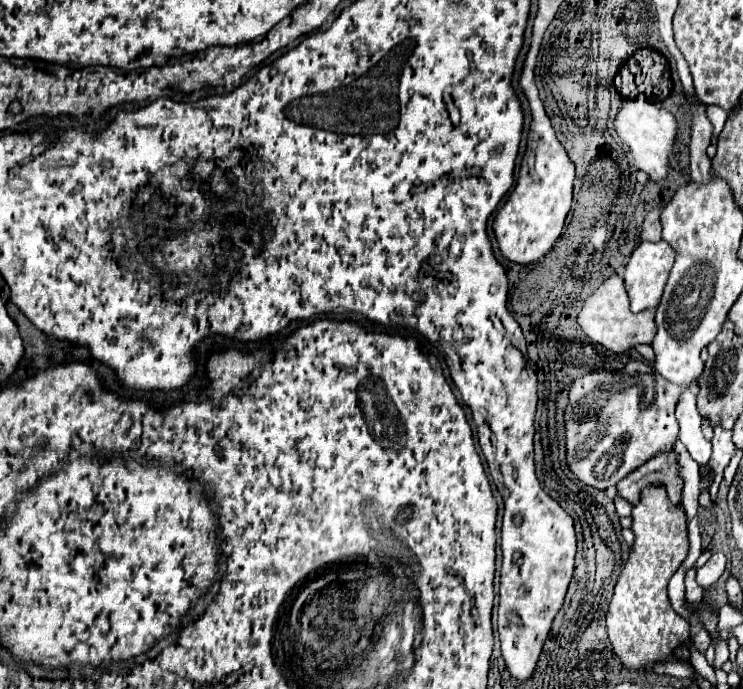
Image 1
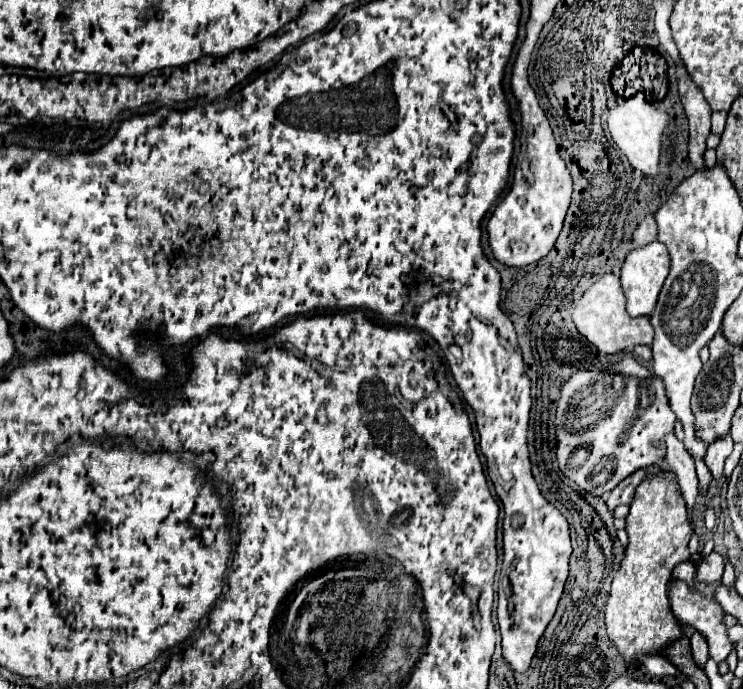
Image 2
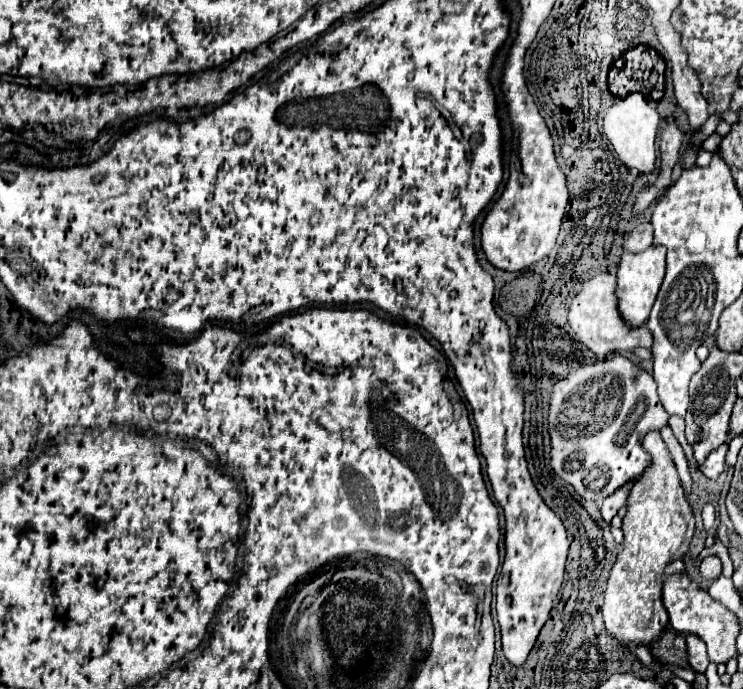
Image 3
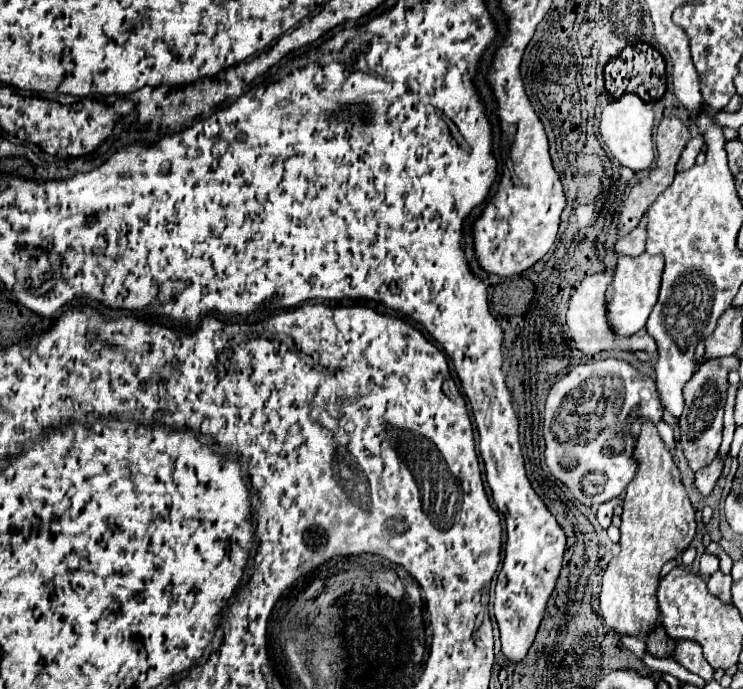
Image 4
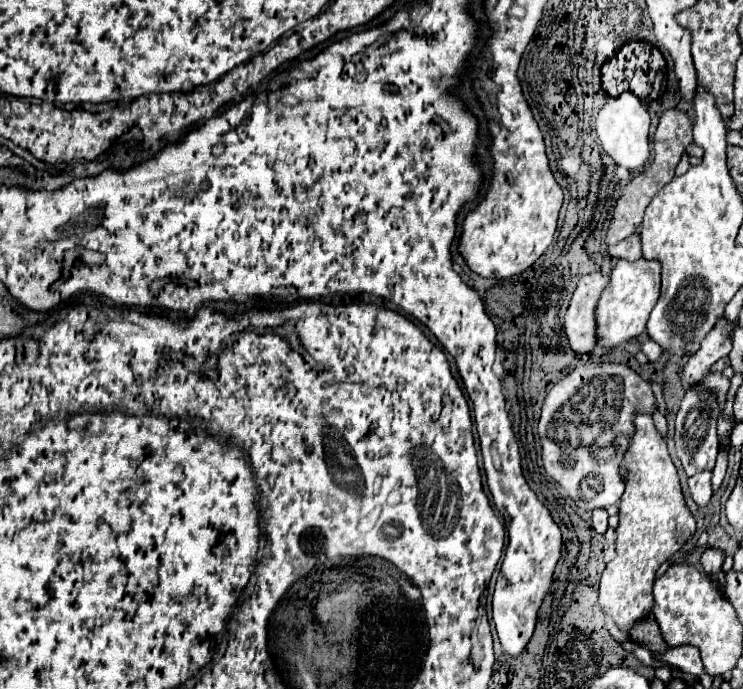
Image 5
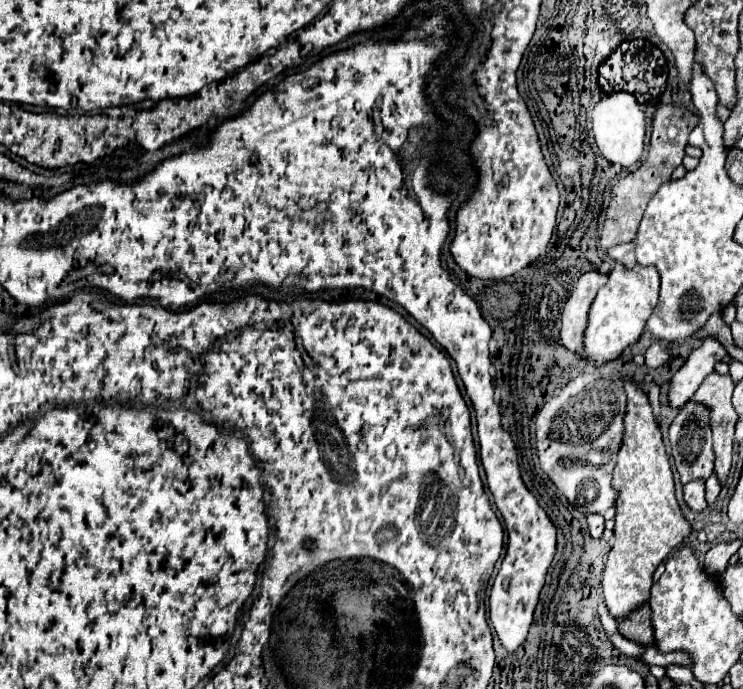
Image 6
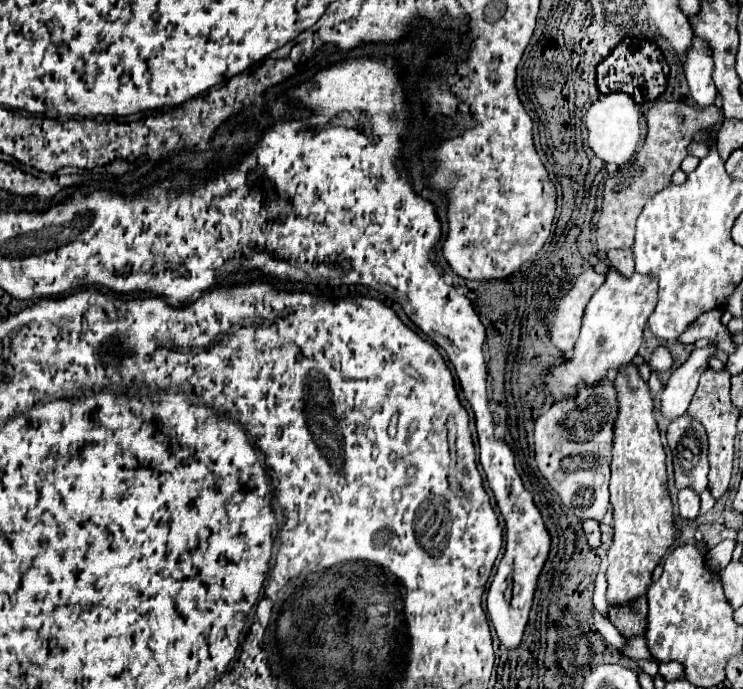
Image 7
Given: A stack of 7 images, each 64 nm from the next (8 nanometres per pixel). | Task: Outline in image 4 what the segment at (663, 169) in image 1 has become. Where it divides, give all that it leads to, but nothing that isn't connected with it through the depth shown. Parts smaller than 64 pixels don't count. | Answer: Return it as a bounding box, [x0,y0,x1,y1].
[600,94,654,172]

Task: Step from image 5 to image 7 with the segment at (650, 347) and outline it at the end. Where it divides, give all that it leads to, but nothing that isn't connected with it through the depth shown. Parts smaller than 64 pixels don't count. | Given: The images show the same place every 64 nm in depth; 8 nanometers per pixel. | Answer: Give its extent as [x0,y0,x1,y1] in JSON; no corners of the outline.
[648,346,672,370]

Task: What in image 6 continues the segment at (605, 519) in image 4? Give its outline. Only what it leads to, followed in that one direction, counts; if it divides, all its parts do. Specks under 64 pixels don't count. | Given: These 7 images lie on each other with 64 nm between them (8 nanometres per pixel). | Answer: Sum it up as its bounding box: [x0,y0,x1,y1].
[588,514,604,538]

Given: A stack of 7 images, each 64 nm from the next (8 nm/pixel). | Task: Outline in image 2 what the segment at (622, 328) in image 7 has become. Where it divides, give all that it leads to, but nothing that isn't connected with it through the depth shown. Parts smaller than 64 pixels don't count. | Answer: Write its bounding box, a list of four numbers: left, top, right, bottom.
[622,242,670,316]

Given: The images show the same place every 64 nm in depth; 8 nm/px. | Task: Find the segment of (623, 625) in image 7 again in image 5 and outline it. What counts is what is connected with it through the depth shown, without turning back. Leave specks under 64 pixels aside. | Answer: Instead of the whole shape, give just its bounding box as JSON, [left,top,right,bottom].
[630,616,670,654]

